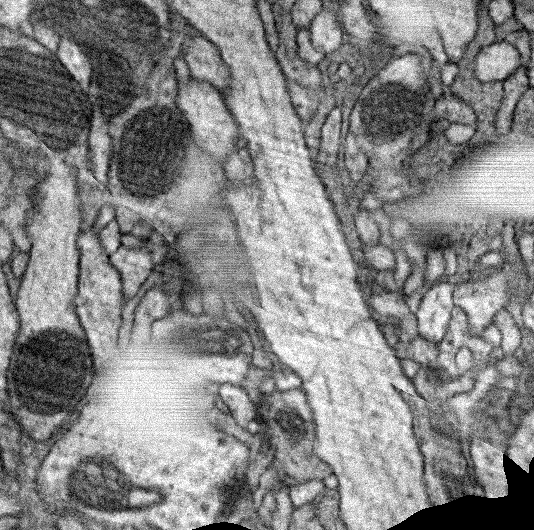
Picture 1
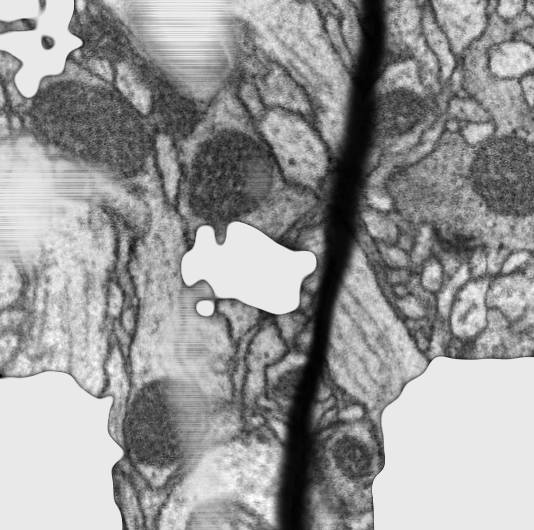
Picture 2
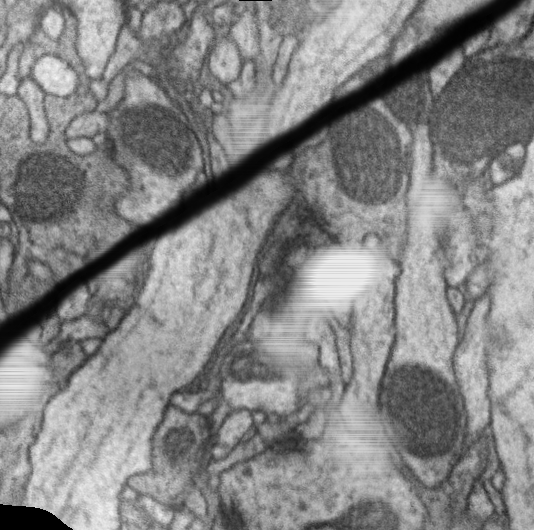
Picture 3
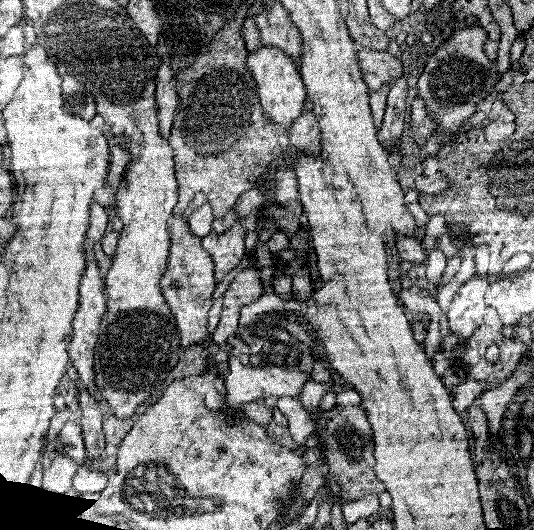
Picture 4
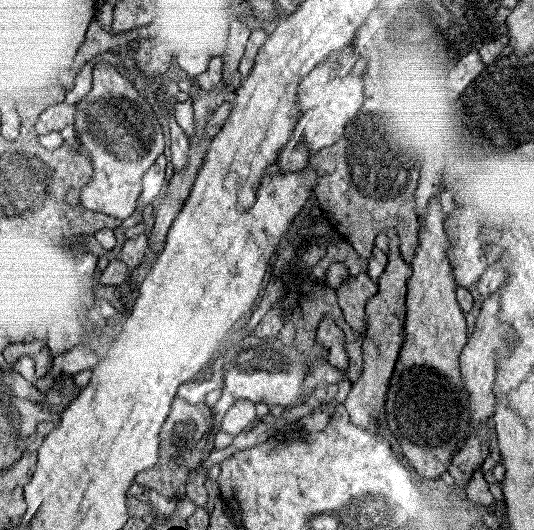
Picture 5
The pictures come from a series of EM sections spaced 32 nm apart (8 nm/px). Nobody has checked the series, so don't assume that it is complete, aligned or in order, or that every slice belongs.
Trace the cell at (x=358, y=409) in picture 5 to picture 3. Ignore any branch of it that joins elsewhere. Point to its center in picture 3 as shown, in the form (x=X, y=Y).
(x=373, y=312)

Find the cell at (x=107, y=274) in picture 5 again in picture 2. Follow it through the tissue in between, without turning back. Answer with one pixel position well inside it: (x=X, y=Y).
(x=393, y=258)

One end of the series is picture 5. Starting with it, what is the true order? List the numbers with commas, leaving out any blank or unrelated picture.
5, 3, 1, 4, 2

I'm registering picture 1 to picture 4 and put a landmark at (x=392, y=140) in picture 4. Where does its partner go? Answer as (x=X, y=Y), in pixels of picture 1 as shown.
(x=328, y=172)

